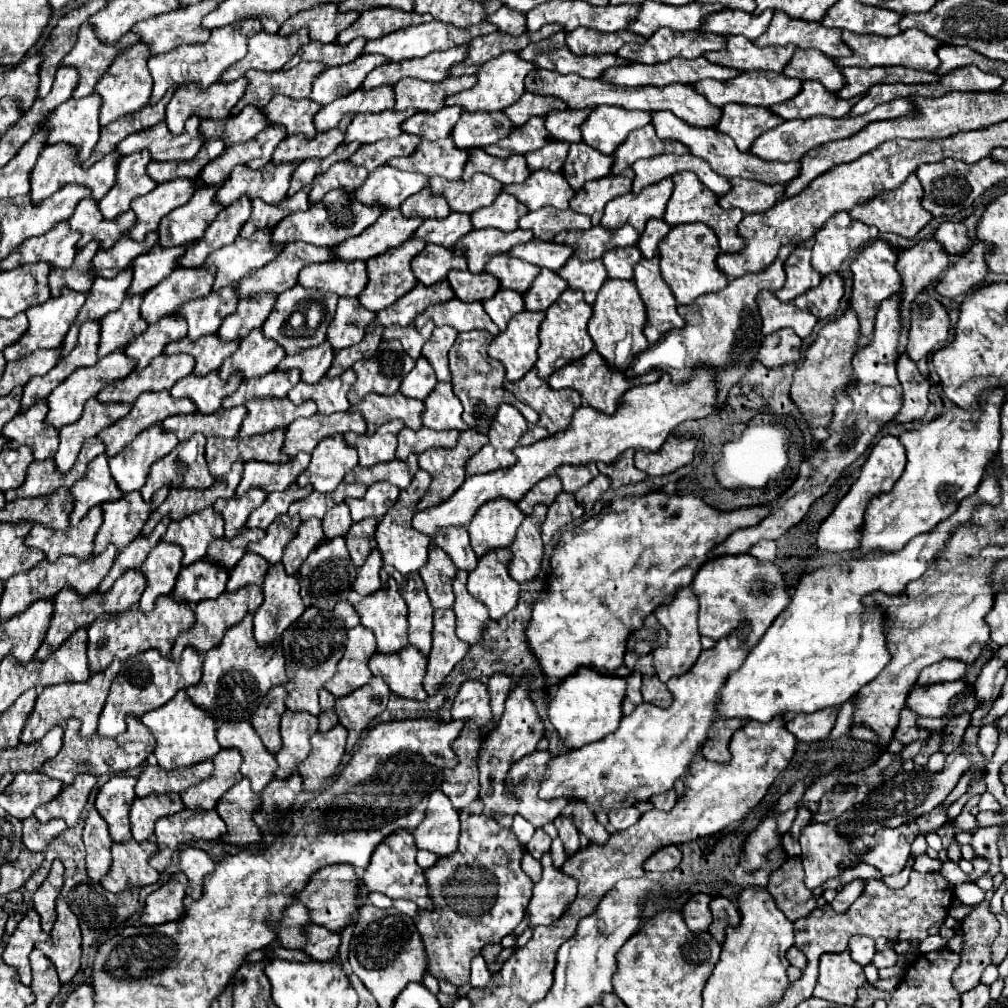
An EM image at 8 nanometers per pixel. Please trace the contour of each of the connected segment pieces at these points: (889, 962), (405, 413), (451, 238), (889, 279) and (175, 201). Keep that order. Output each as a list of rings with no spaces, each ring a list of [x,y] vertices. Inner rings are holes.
[[[888,947],[888,949],[884,949],[884,951],[878,951],[878,953],[874,955],[872,963],[874,963],[876,967],[892,967],[892,965],[898,963],[898,955],[896,955],[894,949]]]
[[[370,393],[356,407],[358,407],[358,413],[366,419],[366,425],[368,425],[366,433],[370,435],[382,423],[394,421],[394,419],[404,421],[408,429],[420,429],[422,427],[422,421],[420,421],[422,405],[424,405],[422,401],[406,399],[402,393],[394,393],[390,397]],[[382,417],[388,417],[388,419],[382,419]]]
[[[450,213],[450,217],[442,221],[424,221],[412,237],[422,239],[426,243],[442,245],[442,247],[454,247],[456,241],[462,235],[466,235],[470,229],[472,225],[466,213]]]
[[[876,239],[850,265],[852,277],[854,277],[850,305],[856,311],[858,321],[860,321],[860,331],[862,331],[862,337],[858,339],[860,347],[866,347],[866,345],[872,343],[872,337],[874,337],[874,317],[876,317],[880,301],[890,297],[890,295],[894,295],[894,293],[898,293],[900,287],[902,287],[902,277],[896,271],[896,261],[898,261],[898,249],[892,247],[888,241]]]
[[[178,179],[170,183],[160,183],[154,191],[136,197],[130,205],[136,213],[136,223],[126,235],[134,241],[144,241],[146,233],[156,231],[160,219],[168,215],[172,209],[184,205],[194,191],[196,189],[192,179]]]

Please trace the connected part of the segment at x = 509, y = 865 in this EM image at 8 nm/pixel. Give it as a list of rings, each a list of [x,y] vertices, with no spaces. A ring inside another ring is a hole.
[[[480,801],[468,805],[460,811],[460,847],[458,853],[450,857],[442,857],[434,867],[426,871],[426,881],[430,885],[430,897],[434,899],[434,911],[420,911],[416,917],[416,927],[422,935],[426,955],[428,955],[428,973],[434,975],[438,981],[450,981],[452,985],[460,987],[470,981],[470,961],[480,955],[480,951],[490,943],[500,943],[504,935],[512,933],[516,925],[524,917],[524,909],[532,897],[532,881],[522,871],[520,859],[526,853],[524,845],[518,843],[512,829],[500,827],[492,817],[482,813],[484,807]],[[492,877],[498,883],[498,893],[492,903]]]

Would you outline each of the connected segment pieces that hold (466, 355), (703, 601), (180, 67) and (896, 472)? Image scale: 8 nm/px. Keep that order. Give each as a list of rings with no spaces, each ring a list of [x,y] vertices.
[[[470,331],[470,333],[460,333],[458,339],[454,341],[452,349],[450,349],[450,373],[452,373],[452,387],[454,393],[458,395],[458,399],[462,401],[464,413],[462,419],[468,425],[468,429],[478,431],[478,433],[488,433],[490,423],[494,421],[494,415],[498,411],[498,407],[502,403],[510,403],[514,407],[518,407],[518,411],[526,417],[528,423],[536,423],[538,421],[538,413],[520,403],[516,397],[512,397],[506,389],[504,389],[504,365],[496,359],[488,357],[488,345],[492,341],[492,335],[486,331]]]
[[[748,553],[708,559],[700,567],[690,589],[696,593],[700,601],[700,615],[698,615],[700,633],[718,641],[722,637],[728,637],[730,631],[738,629],[742,621],[750,621],[752,631],[748,635],[748,649],[752,649],[760,641],[760,637],[766,633],[770,623],[790,603],[786,585],[780,575],[780,565],[758,563]]]
[[[242,21],[242,25],[230,25],[222,29],[214,29],[210,33],[210,39],[202,45],[188,45],[186,49],[174,49],[174,53],[166,53],[162,57],[150,57],[148,59],[148,71],[152,75],[152,93],[146,105],[158,103],[164,93],[170,87],[180,87],[180,85],[190,85],[196,83],[200,89],[208,89],[212,83],[218,81],[218,77],[236,61],[240,61],[246,55],[246,45],[248,39],[260,31],[258,21]]]
[[[882,437],[874,447],[872,453],[868,455],[858,481],[850,487],[850,491],[842,497],[842,501],[836,505],[836,509],[822,521],[820,529],[818,529],[818,547],[824,553],[844,553],[850,551],[854,547],[858,547],[858,531],[862,529],[862,521],[864,521],[864,513],[868,509],[868,503],[882,493],[890,493],[894,483],[900,479],[900,475],[904,473],[904,465],[906,465],[906,453],[902,443],[898,441],[898,437]]]

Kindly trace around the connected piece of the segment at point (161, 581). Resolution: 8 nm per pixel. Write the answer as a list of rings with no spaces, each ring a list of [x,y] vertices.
[[[160,541],[152,549],[150,557],[140,567],[146,579],[146,589],[142,593],[142,599],[138,601],[140,611],[152,611],[158,597],[172,593],[174,581],[182,567],[180,561],[182,561],[182,553],[178,553],[174,545],[166,545],[164,541]]]

